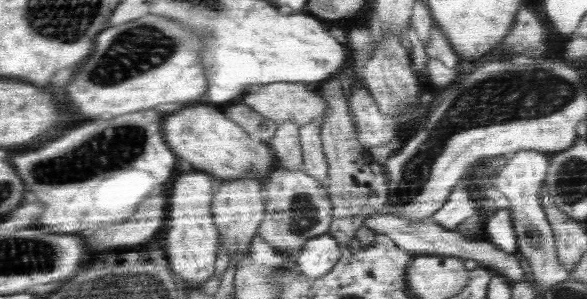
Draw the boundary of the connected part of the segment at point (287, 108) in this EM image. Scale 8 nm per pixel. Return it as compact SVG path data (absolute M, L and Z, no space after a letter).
M276 82L256 87L240 102L279 125L290 120L301 126L318 118L321 127L327 110L326 100L313 87L303 83Z

